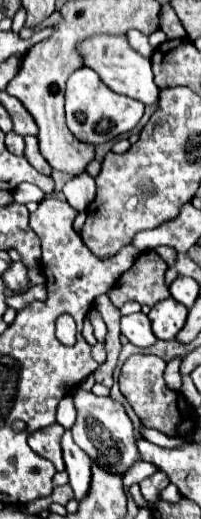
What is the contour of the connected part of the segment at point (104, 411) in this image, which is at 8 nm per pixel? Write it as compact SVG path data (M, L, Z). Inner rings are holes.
M77 389L73 395L73 405L77 409L77 421L71 427L75 443L103 469L109 473L119 473L123 475L135 461L139 461L139 451L137 445L133 443L133 425L123 409L123 405L115 403L111 397L97 397L91 391Z

